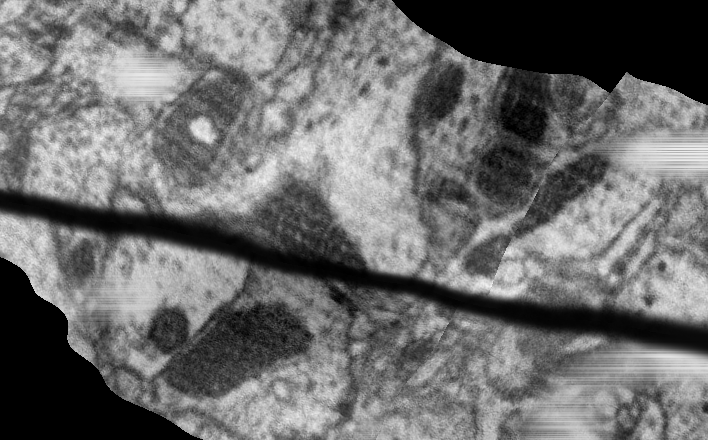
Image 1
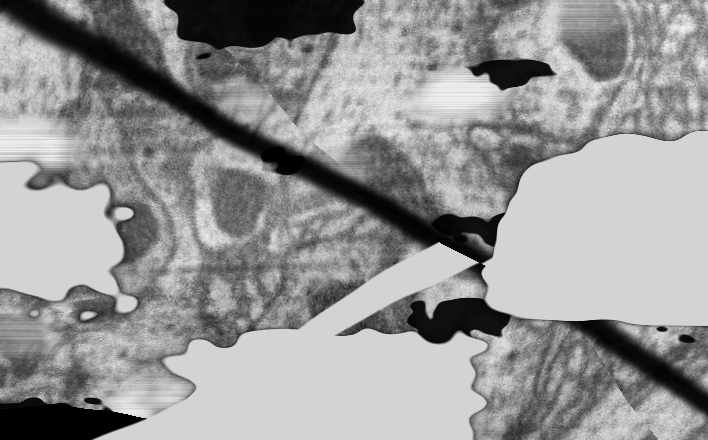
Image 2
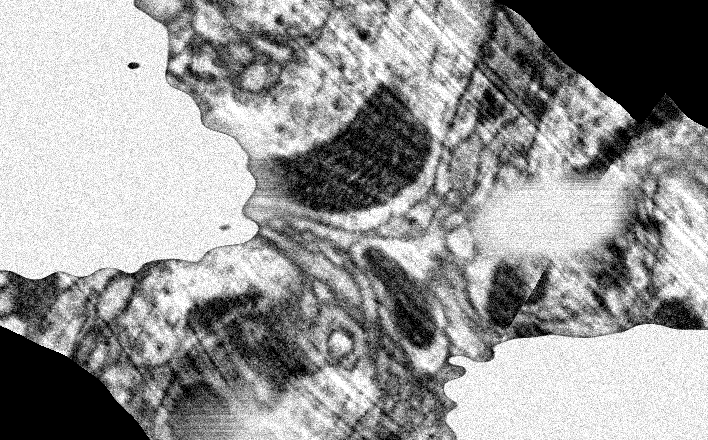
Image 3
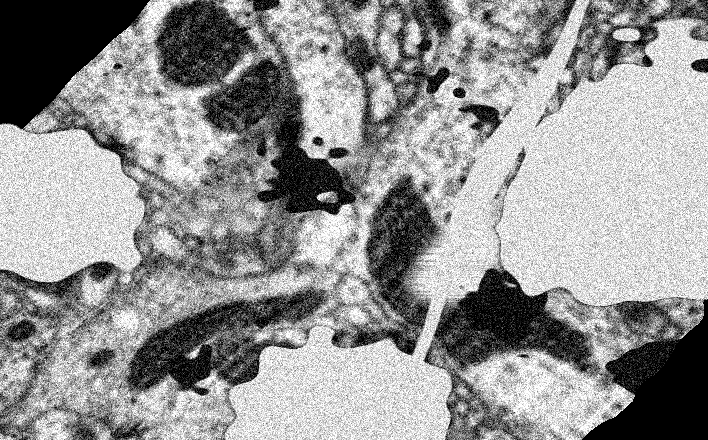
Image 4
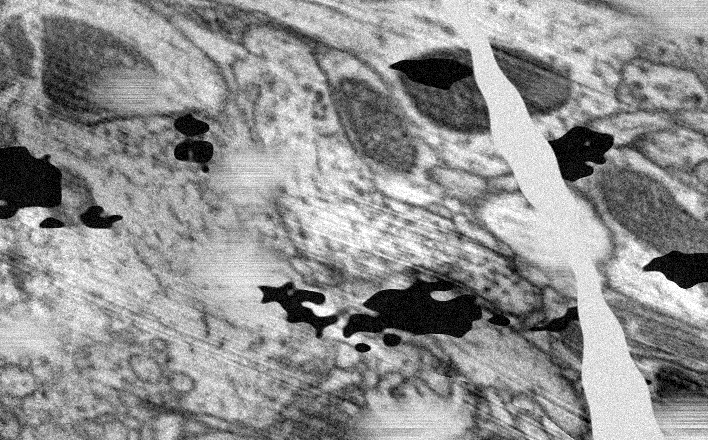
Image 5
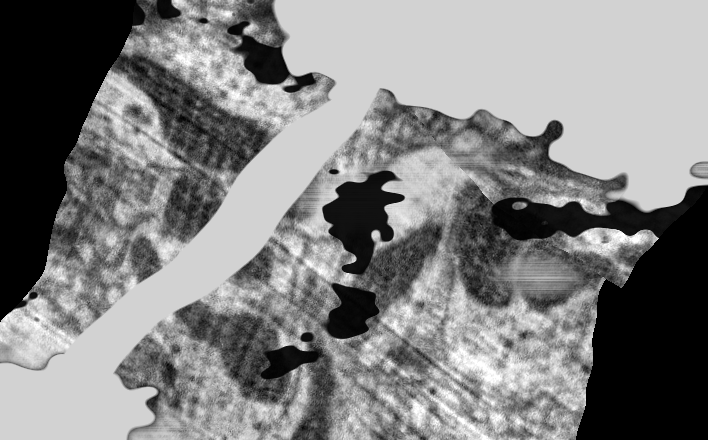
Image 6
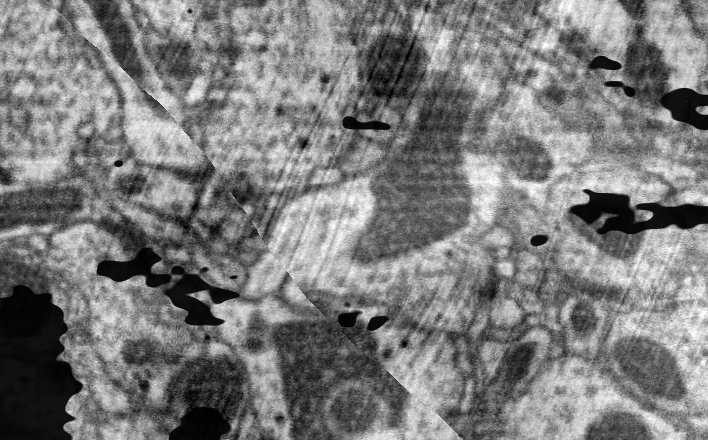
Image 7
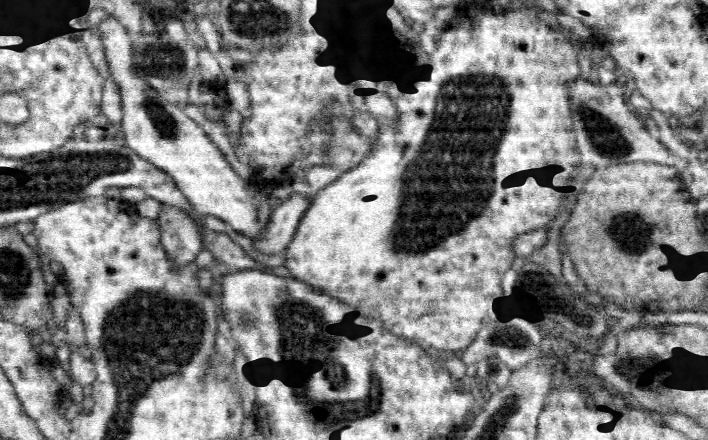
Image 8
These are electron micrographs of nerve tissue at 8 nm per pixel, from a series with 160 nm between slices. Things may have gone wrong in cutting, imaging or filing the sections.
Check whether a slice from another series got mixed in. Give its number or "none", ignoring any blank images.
5

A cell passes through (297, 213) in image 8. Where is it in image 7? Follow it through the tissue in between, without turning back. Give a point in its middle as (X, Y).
(266, 277)

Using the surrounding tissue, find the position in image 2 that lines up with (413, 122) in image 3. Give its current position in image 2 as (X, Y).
(339, 107)

